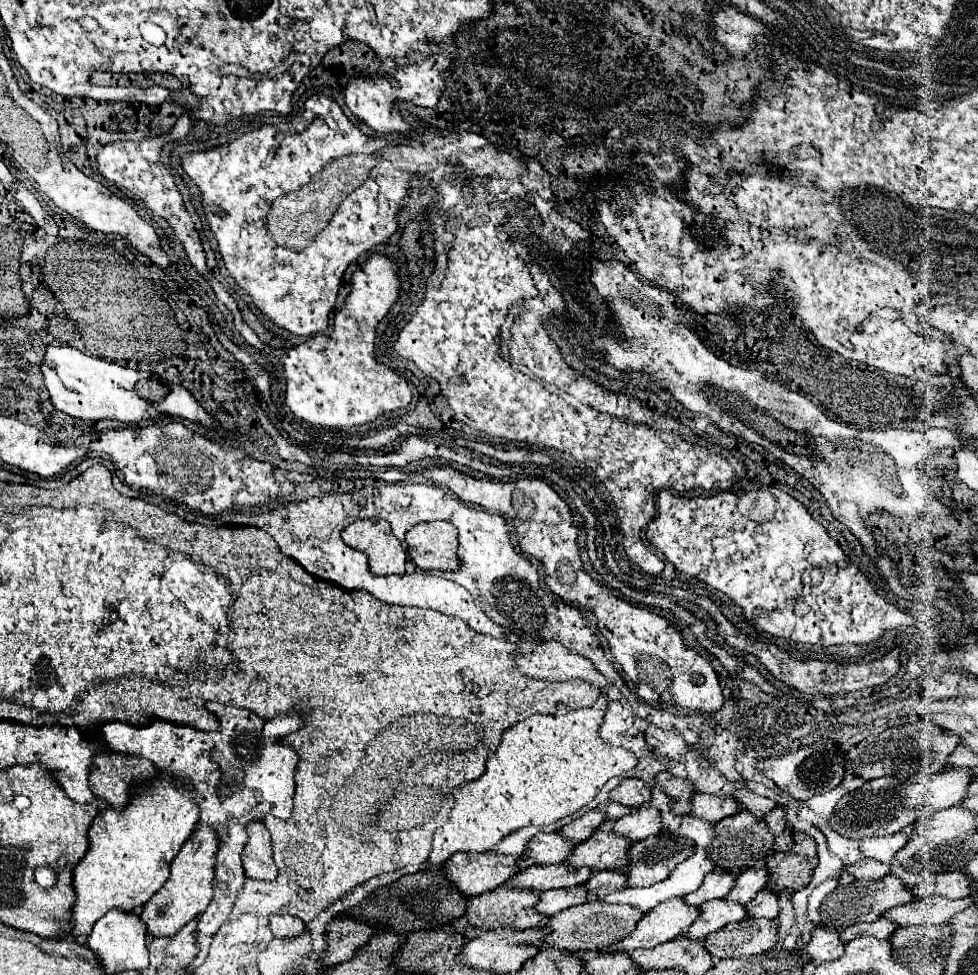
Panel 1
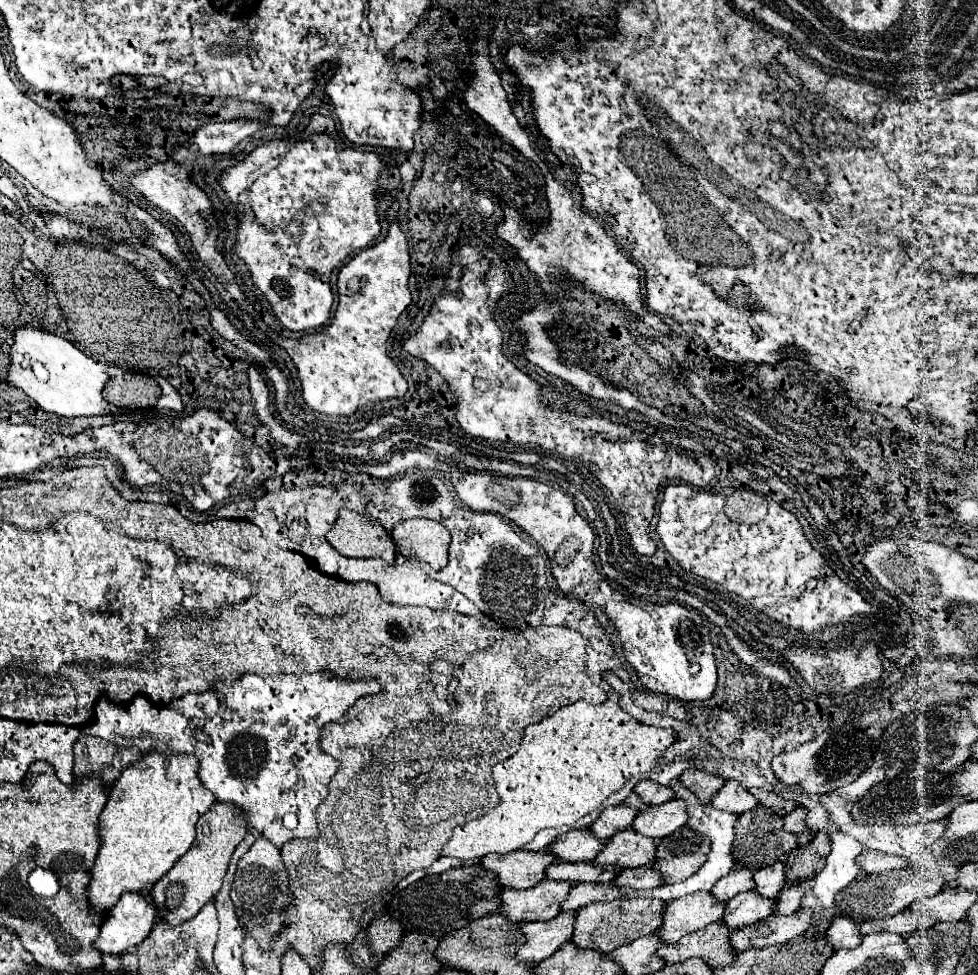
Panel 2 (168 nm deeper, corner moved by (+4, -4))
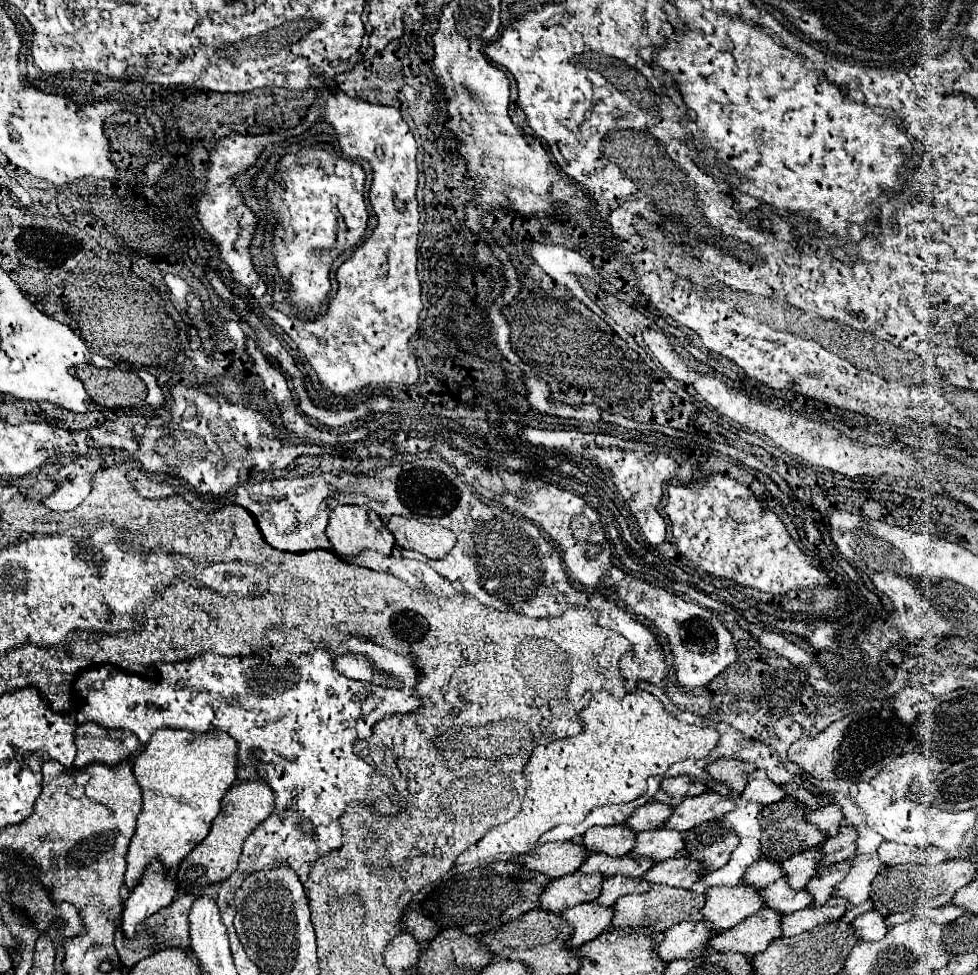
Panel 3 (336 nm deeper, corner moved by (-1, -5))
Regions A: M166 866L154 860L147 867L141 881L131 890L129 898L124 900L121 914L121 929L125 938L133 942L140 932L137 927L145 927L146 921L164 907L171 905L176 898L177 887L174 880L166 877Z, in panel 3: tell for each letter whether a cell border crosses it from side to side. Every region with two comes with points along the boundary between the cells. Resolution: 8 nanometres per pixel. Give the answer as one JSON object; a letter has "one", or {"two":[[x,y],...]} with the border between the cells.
{"A":"one"}

